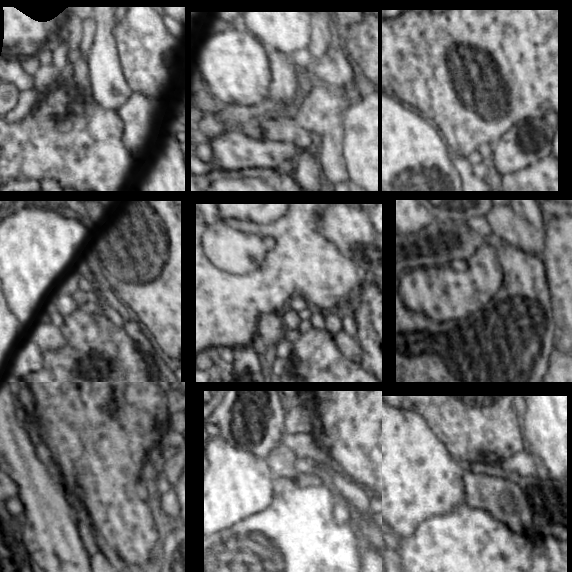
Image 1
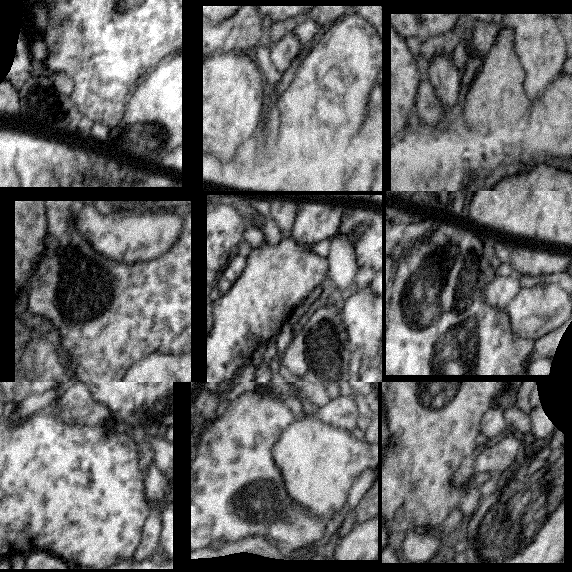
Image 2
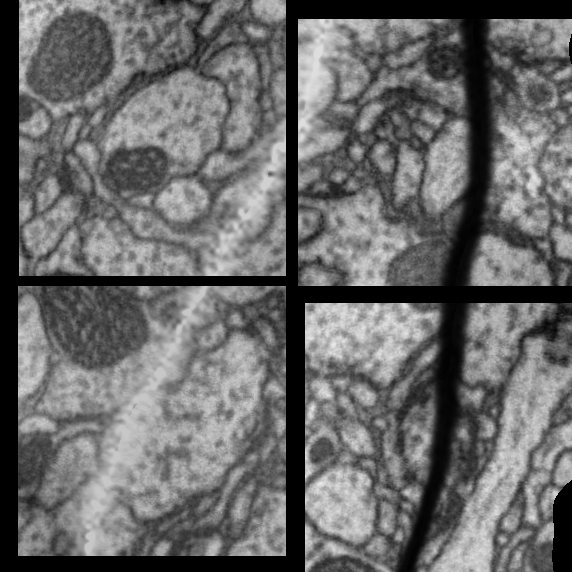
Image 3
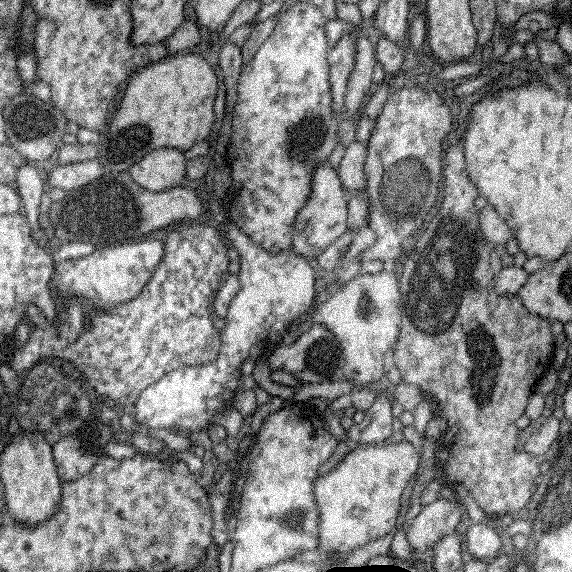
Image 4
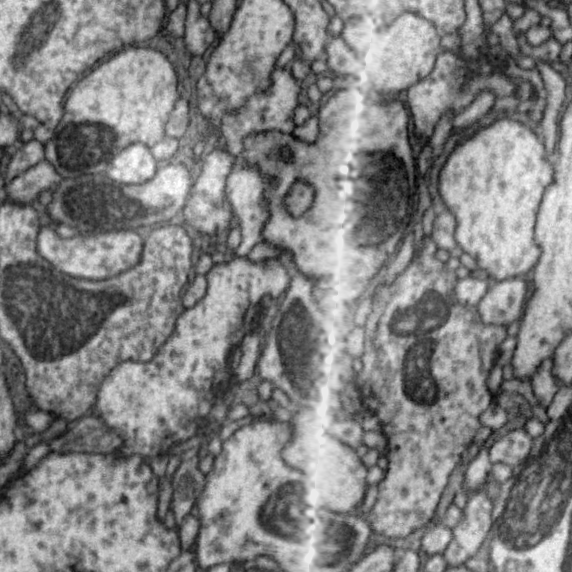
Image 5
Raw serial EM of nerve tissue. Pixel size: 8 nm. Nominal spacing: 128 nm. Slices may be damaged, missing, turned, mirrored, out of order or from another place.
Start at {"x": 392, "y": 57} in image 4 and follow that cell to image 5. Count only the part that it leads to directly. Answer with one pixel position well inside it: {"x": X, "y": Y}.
{"x": 341, "y": 60}

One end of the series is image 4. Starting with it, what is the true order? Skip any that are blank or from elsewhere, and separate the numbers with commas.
4, 2, 5, 1, 3

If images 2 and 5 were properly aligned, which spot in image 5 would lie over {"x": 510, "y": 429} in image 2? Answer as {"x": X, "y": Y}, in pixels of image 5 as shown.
{"x": 517, "y": 414}

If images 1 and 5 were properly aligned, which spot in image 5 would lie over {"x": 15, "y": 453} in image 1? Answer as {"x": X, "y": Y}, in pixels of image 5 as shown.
{"x": 505, "y": 421}

